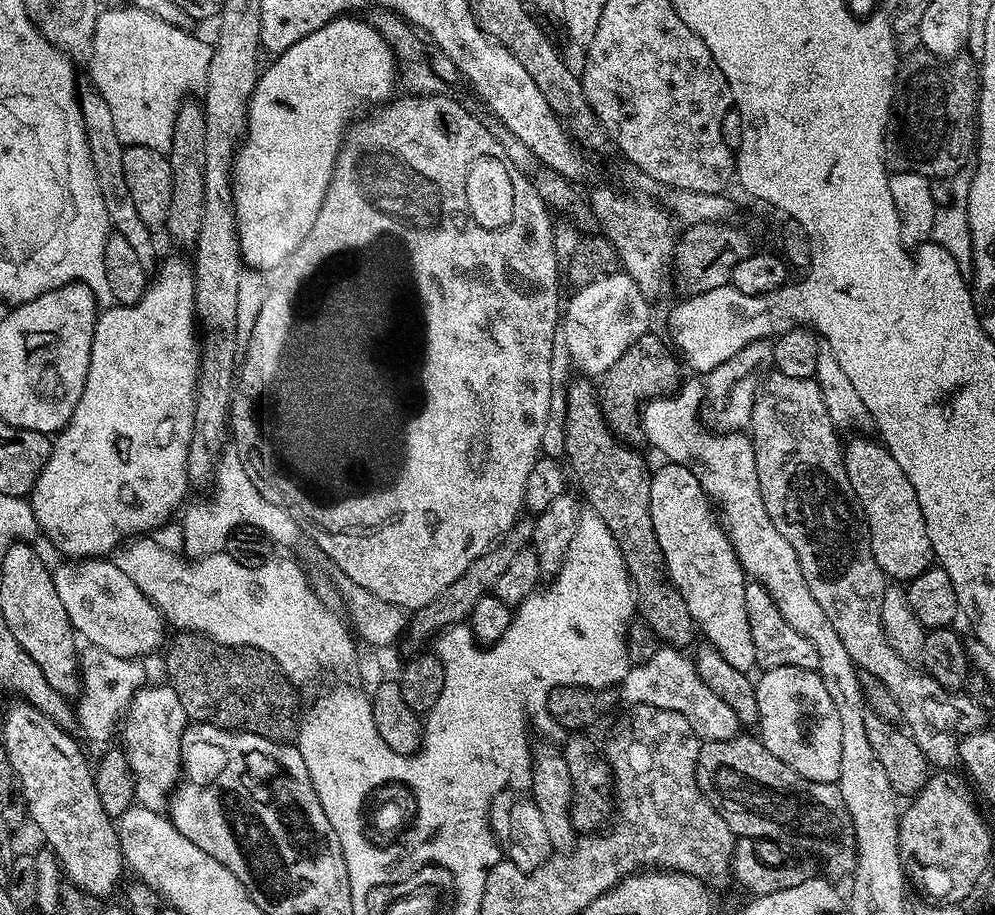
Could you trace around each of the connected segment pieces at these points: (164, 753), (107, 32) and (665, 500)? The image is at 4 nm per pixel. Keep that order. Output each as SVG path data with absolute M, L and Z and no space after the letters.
M160 682L153 688L151 686L140 688L128 703L128 710L122 717L118 740L124 743L122 753L128 760L128 770L135 788L135 803L139 807L157 810L165 807L170 793L182 775L180 743L189 723L186 710L182 710L182 701L166 682Z
M126 6L124 9L112 8L109 12L101 11L97 15L96 34L90 53L92 82L104 95L103 105L110 115L113 131L120 135L121 144L141 144L150 146L150 150L167 153L172 144L174 118L181 104L191 97L188 96L191 92L199 93L208 81L213 45L209 41L207 44L206 41L191 36L190 33L191 31L176 28L162 18L133 6Z
M671 462L661 463L660 469L652 472L650 482L650 518L654 522L654 534L658 534L658 546L664 551L664 561L676 588L682 594L696 627L707 643L713 644L734 666L734 670L751 673L756 668L754 638L750 638L750 622L746 618L746 573L738 562L738 554L728 540L728 534L720 523L714 505L702 490L698 478L686 470L686 466Z

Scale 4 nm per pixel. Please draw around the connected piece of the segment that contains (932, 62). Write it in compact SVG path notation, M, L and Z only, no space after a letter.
M917 50L899 61L896 98L884 132L884 163L889 173L913 172L929 178L950 178L973 159L978 139L978 72L973 61L971 64L964 59L941 62L933 52Z

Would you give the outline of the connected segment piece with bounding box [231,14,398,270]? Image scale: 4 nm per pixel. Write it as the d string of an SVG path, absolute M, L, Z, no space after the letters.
M352 14L337 16L317 32L306 34L306 38L279 53L273 59L276 61L269 68L267 65L256 80L248 103L246 131L242 143L235 149L231 175L236 242L240 259L247 267L249 264L252 268L271 270L286 262L289 254L298 250L306 234L310 234L310 226L314 226L318 210L322 210L350 122L373 106L387 104L397 91L395 52L367 19L355 20L354 17Z

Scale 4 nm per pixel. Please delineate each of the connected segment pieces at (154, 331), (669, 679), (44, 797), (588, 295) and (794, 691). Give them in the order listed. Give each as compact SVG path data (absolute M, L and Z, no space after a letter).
M168 256L159 261L160 273L154 276L142 298L137 304L125 304L103 309L96 317L96 329L90 350L90 370L86 374L86 386L82 390L82 398L78 398L78 406L74 406L74 414L67 426L60 429L52 440L52 453L42 466L36 484L30 493L32 513L36 519L37 529L61 552L61 557L71 558L79 562L85 558L104 558L115 553L121 543L129 538L140 538L152 534L172 516L176 507L185 503L184 495L190 491L187 474L187 458L190 450L190 438L194 430L194 402L196 401L196 379L200 373L200 349L198 347L198 321L196 319L196 277L193 269L180 256Z
M662 644L658 647L660 648L644 662L638 666L633 665L625 680L621 681L620 690L626 703L674 710L675 713L682 714L690 722L696 735L706 742L728 740L732 736L741 735L742 725L738 714L698 678L693 659L689 655L684 656L686 654L681 649L671 645Z
M23 702L17 703L17 708L12 708L4 716L4 739L2 745L9 755L10 763L22 782L22 792L28 804L28 815L31 823L40 827L40 832L45 836L47 847L55 852L62 865L62 872L68 876L73 885L81 892L92 896L108 896L120 884L120 879L126 873L124 855L120 852L120 839L116 833L113 817L108 816L99 801L99 794L95 788L94 768L88 765L80 744L59 724L55 724L50 717L42 714L38 709Z
M613 270L589 280L592 281L582 285L569 300L567 297L562 308L562 330L566 334L572 368L585 377L600 378L612 371L614 362L618 362L638 338L649 335L650 301L623 270Z
M778 666L759 673L755 681L756 697L758 698L758 739L760 743L774 754L790 770L802 774L802 778L814 782L835 784L840 778L842 766L842 722L838 722L838 710L834 710L834 702L830 702L830 694L826 694L826 686L822 686L819 671L798 666Z

